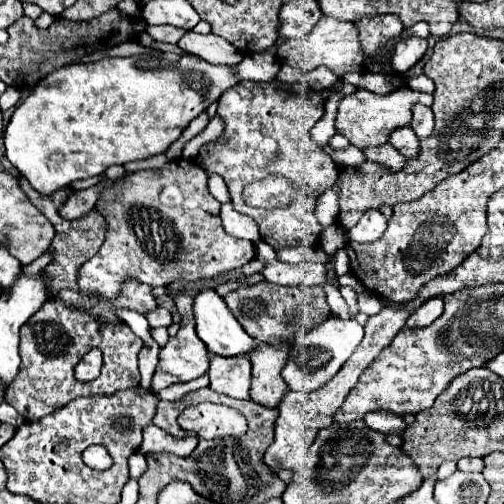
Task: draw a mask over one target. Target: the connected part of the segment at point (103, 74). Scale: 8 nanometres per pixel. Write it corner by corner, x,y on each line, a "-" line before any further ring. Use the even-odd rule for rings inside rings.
270,51
250,53
232,67
212,65
200,57
176,53
110,57
88,65
64,65
46,75
16,107
8,123
8,135
4,133
8,161
20,175
24,175
34,191
40,195
52,195
76,179
102,175
110,165
124,165
128,161
140,161
168,151
168,147
180,139
190,121
218,101
224,91
248,79
272,81
278,67
280,63

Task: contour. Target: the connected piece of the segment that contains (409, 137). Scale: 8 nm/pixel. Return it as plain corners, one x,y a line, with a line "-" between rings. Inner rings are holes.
402,127
402,131
394,131
394,135
390,137
390,145
394,145
406,159
416,159
420,153
420,141
414,135
414,131
410,131
410,127

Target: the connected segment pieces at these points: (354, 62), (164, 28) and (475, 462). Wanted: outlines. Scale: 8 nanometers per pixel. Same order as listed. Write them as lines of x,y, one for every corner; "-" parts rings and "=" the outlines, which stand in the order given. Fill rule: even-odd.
322,17
316,23
314,31
306,39
282,41
276,49
276,57
282,65
292,65
292,67
298,67
300,71
312,71
316,67
326,67
338,79
342,79
344,73
362,71
362,67
364,67
364,51
362,51
362,45
360,45
356,25
348,23
348,21
338,21
334,17
=
148,25
146,33
154,39
154,41
162,41
162,43
178,43
178,39
186,33
186,31
178,31
176,27
170,25
=
466,457
466,459
460,459
458,461
458,469
460,471
482,471
484,469
484,461
482,459

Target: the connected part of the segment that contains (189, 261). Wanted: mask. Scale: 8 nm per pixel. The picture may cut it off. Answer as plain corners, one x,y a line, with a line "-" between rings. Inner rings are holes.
186,159
170,161
166,167
156,171
130,173
112,185
106,185
94,207
106,219
106,239
98,255
80,267
78,285
80,291
90,297
100,295
112,301
126,277
136,277
150,287
172,285
176,281
200,281
216,277
222,271
242,267
256,257
252,241
234,239
224,231
220,221
220,203
208,193
206,171

